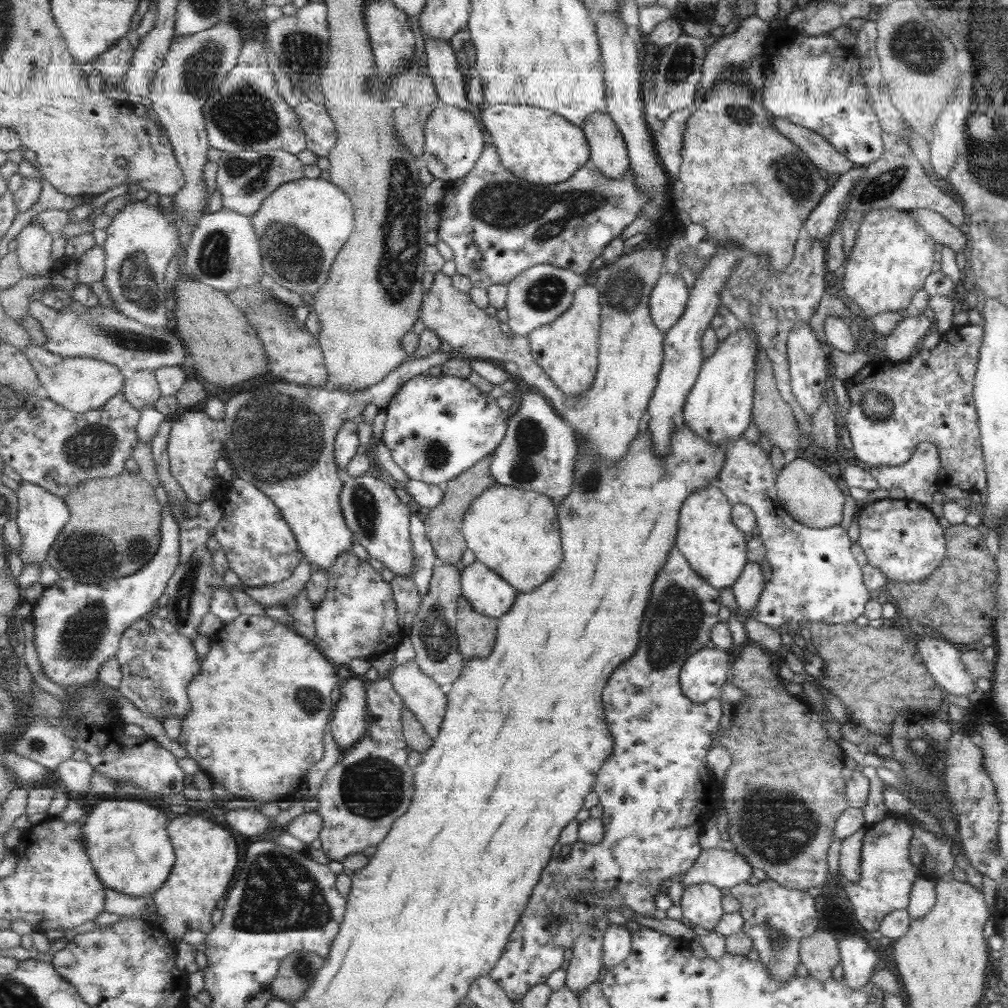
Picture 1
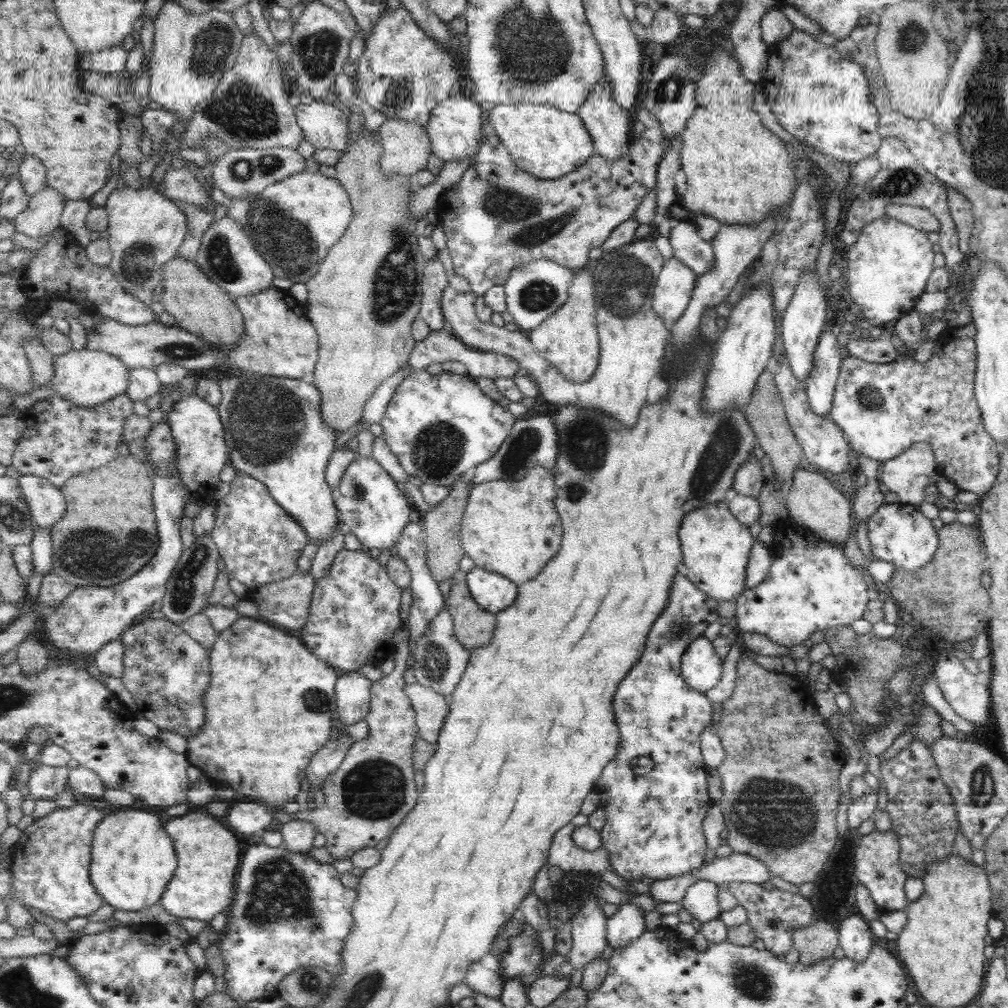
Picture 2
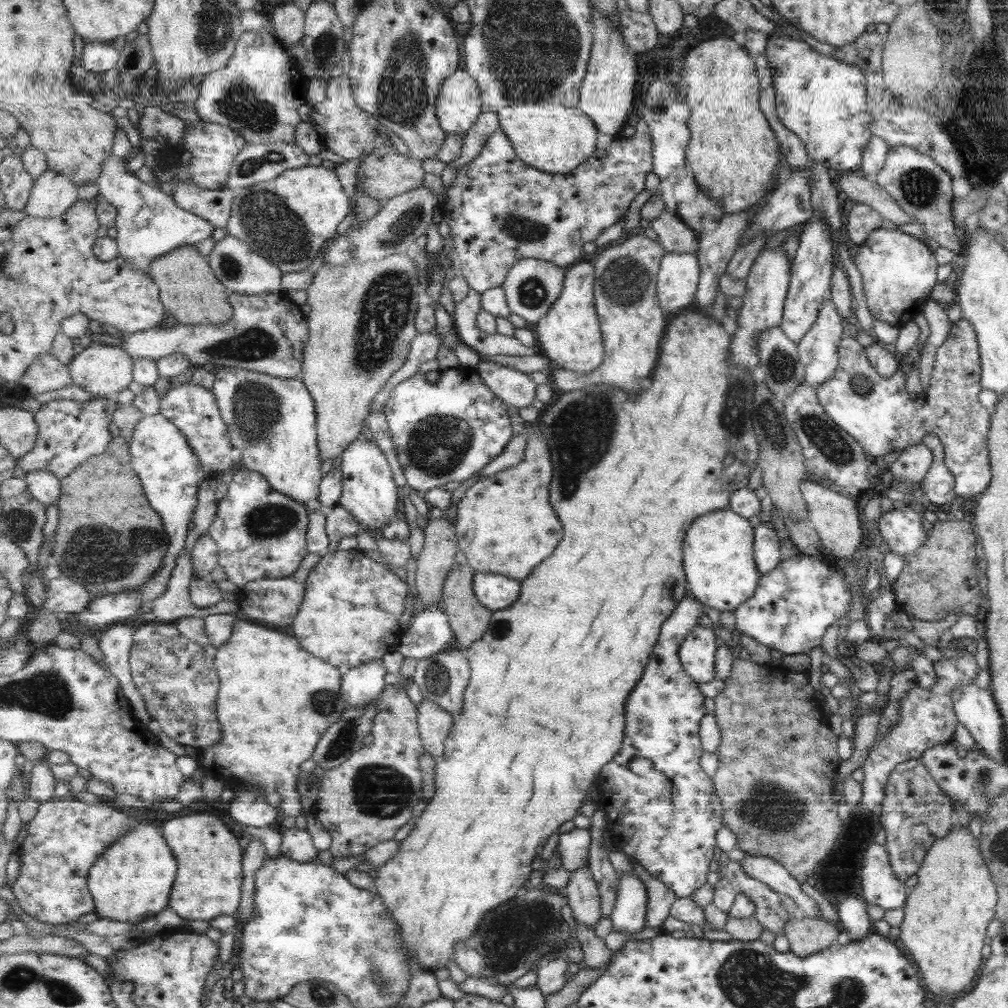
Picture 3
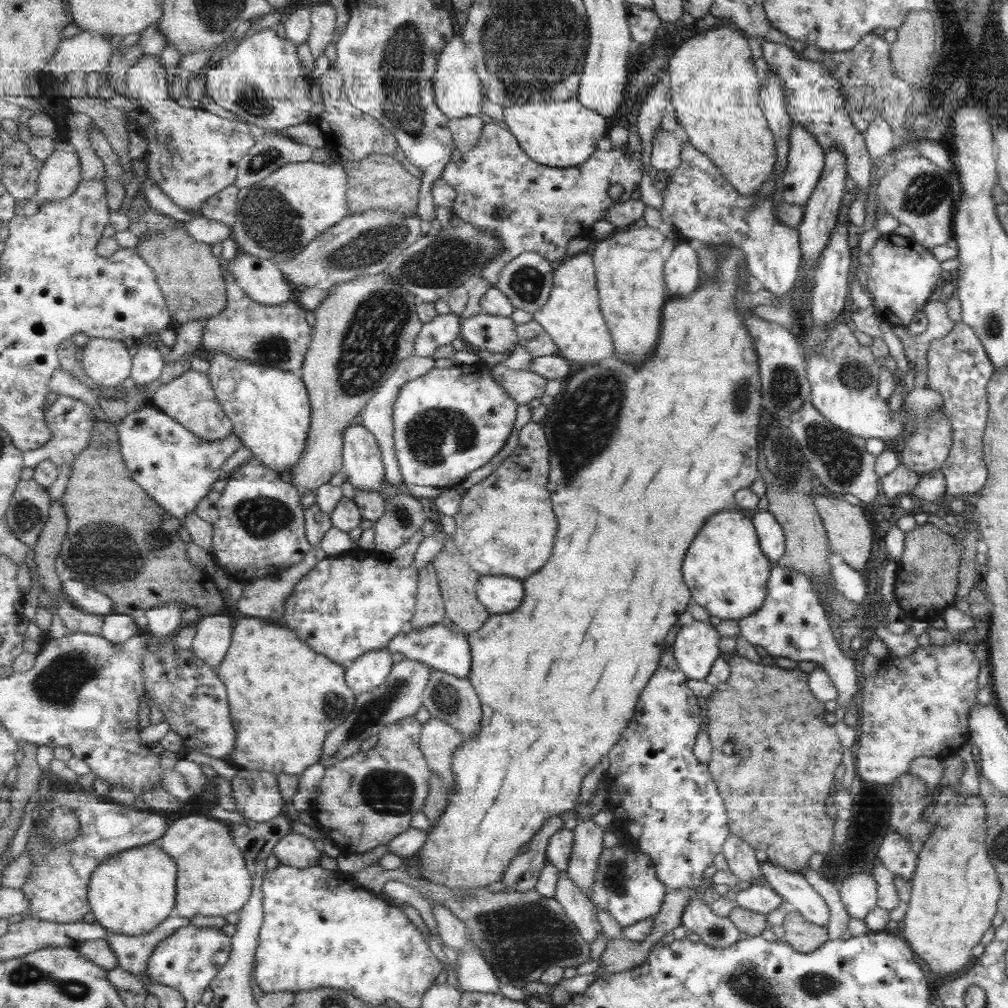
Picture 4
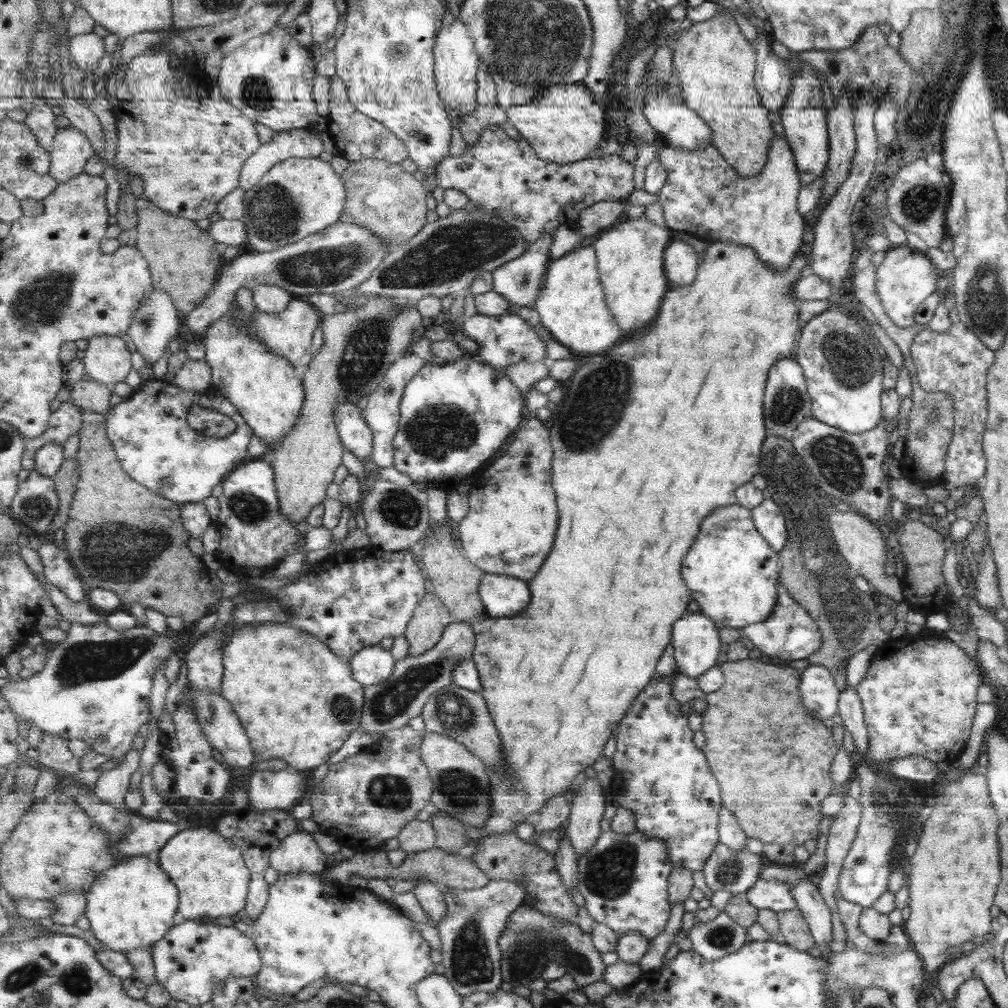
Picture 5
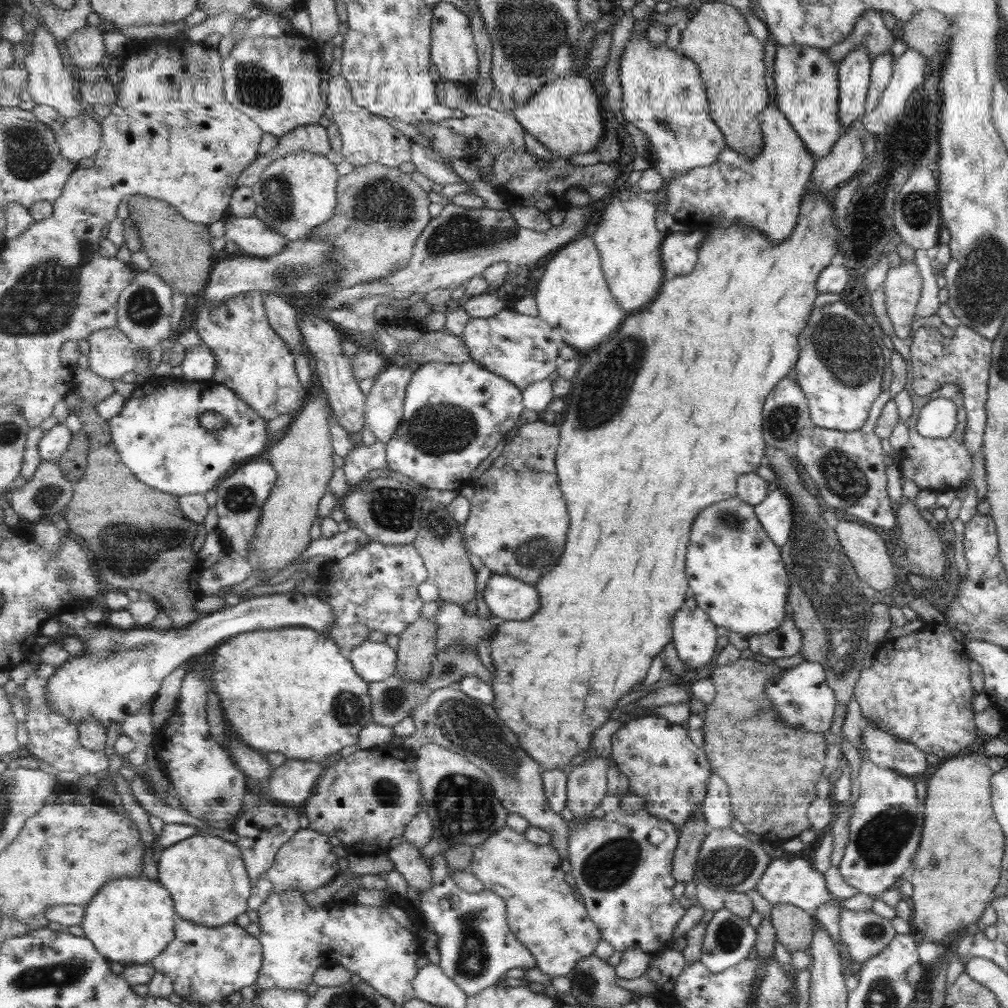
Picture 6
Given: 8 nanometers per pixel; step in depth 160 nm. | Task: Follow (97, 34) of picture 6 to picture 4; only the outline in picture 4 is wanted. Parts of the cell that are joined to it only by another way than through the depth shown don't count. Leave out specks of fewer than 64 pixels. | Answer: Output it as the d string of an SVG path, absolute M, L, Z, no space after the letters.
M84 31L60 44L48 66L49 74L56 80L73 72L105 74L115 51L109 40Z

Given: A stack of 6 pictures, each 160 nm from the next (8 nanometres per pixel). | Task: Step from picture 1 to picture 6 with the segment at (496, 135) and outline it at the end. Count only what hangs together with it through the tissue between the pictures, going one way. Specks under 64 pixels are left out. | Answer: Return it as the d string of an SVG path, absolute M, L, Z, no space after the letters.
M574 73L548 83L513 113L529 135L553 155L566 159L575 154L595 152L604 138L605 124L599 95L595 92L595 84L584 73Z

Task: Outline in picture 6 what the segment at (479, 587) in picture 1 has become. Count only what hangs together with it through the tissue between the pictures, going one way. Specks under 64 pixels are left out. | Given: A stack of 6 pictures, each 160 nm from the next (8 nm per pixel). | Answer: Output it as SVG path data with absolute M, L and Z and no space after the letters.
M492 574L482 596L492 615L504 621L527 621L541 608L536 585L512 575Z

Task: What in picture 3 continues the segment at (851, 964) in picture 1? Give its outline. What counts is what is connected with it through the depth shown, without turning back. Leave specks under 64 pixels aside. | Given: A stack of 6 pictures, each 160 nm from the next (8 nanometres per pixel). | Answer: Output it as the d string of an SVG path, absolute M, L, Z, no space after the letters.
M852 894L842 900L836 908L840 930L846 932L851 941L861 940L869 932L871 924L865 910L866 904L861 894Z

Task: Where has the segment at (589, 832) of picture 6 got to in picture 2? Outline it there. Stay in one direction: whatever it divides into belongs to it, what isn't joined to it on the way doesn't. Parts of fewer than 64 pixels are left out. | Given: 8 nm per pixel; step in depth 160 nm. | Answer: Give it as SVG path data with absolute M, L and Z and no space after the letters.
M632 903L619 905L617 912L608 919L608 944L613 948L627 946L647 931L643 910Z

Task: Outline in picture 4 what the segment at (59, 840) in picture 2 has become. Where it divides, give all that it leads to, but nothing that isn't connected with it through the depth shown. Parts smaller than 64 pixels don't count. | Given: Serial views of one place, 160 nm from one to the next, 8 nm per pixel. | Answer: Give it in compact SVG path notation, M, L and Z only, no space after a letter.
M84 790L55 793L52 799L44 802L38 815L43 816L45 821L45 817L49 817L58 806L70 806L76 811L81 823L81 834L75 841L57 843L55 846L42 842L39 835L30 837L25 847L33 856L34 869L20 889L30 900L28 913L31 916L54 923L74 923L82 921L87 912L92 912L88 888L96 868L124 850L153 844L168 831L173 822L149 810L113 803Z

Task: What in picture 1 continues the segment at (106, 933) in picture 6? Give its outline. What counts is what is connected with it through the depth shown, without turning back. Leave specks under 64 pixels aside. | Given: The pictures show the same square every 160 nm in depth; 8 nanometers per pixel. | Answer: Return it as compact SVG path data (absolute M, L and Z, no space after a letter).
M139 797L102 798L92 808L92 811L84 817L84 843L97 874L106 887L138 897L151 897L165 884L176 864L176 846L171 844L172 838L167 832L167 820L169 816L165 812L146 804L143 798Z

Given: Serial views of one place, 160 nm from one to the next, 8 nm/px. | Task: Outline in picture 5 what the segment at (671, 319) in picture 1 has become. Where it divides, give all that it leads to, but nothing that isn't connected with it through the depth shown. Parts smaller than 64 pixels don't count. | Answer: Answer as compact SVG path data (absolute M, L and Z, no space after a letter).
M681 240L671 241L665 251L665 268L668 279L674 286L689 286L696 281L700 268L701 253Z

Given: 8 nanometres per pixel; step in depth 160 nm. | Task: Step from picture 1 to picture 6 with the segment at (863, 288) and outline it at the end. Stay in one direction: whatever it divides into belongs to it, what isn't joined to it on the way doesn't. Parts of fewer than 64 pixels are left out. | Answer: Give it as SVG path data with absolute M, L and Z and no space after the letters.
M901 260L898 265L887 269L883 281L884 303L897 338L908 337L911 332L920 290L921 277L914 262Z

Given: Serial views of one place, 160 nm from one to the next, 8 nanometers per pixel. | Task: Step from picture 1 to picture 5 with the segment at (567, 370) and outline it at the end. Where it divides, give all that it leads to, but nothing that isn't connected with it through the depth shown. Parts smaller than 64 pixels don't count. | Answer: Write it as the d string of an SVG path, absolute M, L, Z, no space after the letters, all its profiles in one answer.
M589 245L571 250L569 253L550 261L548 271L544 277L544 284L537 299L535 310L541 317L542 325L561 343L567 345L572 351L585 355L604 356L609 348L615 348L621 342L621 328L613 318L601 283L600 269L596 247Z

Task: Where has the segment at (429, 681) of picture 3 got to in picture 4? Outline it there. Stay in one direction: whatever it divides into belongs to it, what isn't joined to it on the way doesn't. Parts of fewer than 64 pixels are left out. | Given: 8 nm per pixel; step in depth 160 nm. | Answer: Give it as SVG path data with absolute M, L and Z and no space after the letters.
M435 669L432 672L430 683L422 696L424 706L433 718L454 726L466 738L476 737L484 724L484 709L476 687L468 678L459 678L445 671Z

